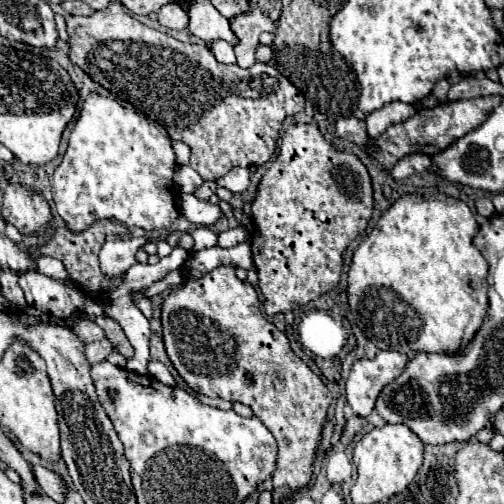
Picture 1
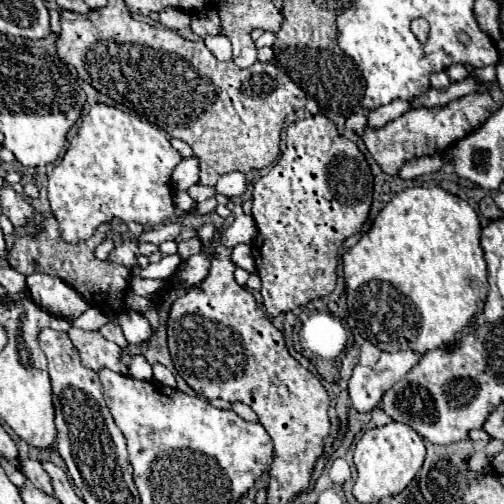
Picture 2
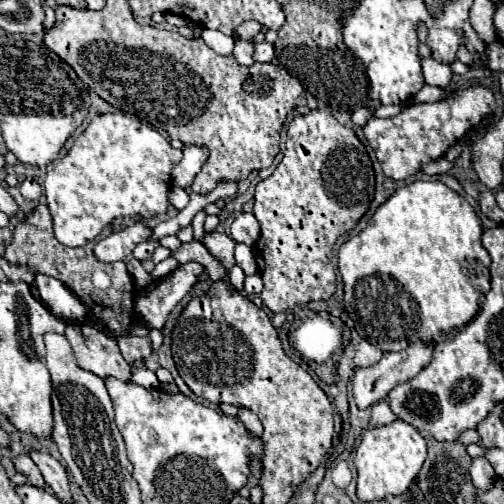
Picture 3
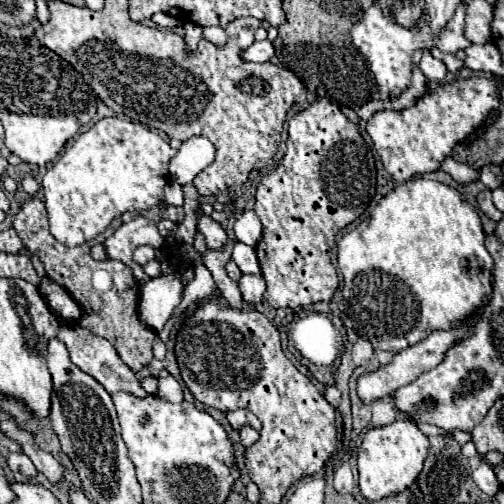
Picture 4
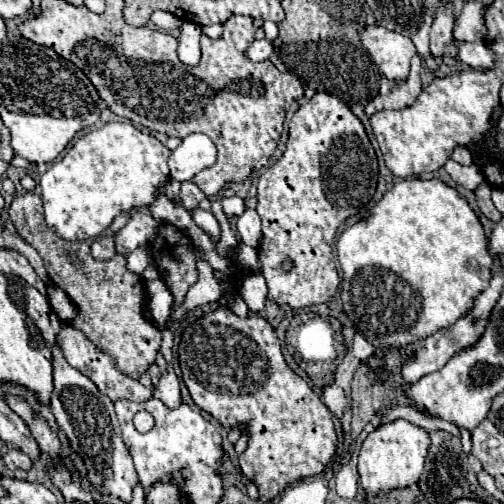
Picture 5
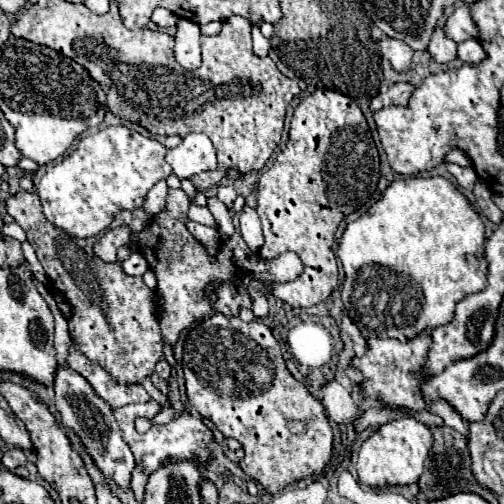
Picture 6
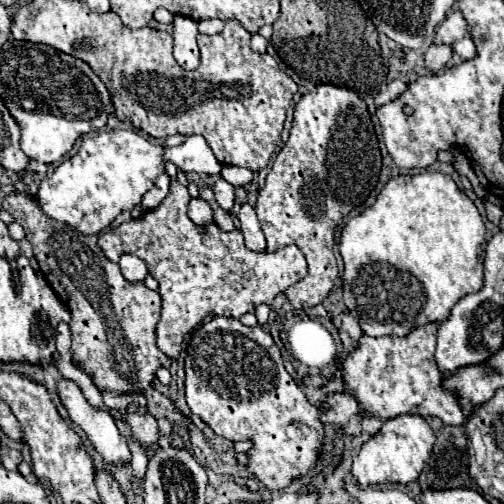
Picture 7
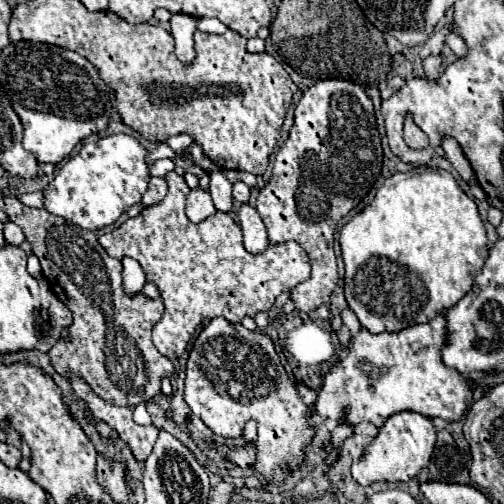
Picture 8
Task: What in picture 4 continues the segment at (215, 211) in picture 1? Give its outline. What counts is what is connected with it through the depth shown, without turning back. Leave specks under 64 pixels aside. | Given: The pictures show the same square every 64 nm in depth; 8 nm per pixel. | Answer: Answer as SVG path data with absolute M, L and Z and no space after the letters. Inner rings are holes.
M170 182L170 184L164 188L164 194L166 194L166 204L172 204L172 206L182 206L184 196L182 196L182 186L180 186L180 184Z

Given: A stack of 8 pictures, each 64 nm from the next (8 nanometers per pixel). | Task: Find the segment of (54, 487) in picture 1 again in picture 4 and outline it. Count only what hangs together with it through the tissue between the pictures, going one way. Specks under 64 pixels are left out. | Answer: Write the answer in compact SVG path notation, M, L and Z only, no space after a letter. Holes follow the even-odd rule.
M22 452L8 454L8 458L6 458L6 460L8 460L8 466L10 466L10 470L12 470L12 472L22 472L22 474L26 474L28 478L36 474L36 468L34 468L32 460L30 460L26 454L22 454Z

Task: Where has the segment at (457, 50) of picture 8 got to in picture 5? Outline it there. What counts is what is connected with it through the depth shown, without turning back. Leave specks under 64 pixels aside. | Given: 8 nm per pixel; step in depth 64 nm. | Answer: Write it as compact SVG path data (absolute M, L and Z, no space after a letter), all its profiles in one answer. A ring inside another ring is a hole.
M462 42L458 48L460 48L458 60L468 64L470 68L484 70L484 68L490 68L494 62L492 50L484 42Z

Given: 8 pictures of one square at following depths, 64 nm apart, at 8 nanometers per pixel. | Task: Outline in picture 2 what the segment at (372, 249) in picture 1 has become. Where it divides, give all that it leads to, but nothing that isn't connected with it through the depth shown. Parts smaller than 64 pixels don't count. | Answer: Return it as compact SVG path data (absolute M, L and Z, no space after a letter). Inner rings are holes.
M412 186L412 188L404 188L402 192L398 192L382 210L380 214L374 218L372 228L352 246L342 254L342 268L344 268L344 280L346 280L346 298L348 298L348 312L350 316L356 320L356 330L360 332L360 336L368 342L372 342L374 346L378 346L380 350L386 352L398 352L398 350L416 350L416 352L428 352L432 348L442 348L452 344L460 332L464 328L468 328L468 324L474 320L476 314L482 312L484 308L484 300L488 294L488 270L486 270L486 260L484 260L484 250L480 248L480 222L478 222L478 214L474 212L474 208L446 192L440 186Z

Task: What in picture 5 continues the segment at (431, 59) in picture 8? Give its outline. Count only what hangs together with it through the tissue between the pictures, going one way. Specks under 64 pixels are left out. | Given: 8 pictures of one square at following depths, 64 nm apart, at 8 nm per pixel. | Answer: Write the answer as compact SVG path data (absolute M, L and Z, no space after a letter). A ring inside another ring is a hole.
M442 2L436 16L434 16L434 24L430 30L430 50L434 58L440 56L456 56L458 48L452 44L454 36L452 36L452 26L454 26L454 16L450 12L450 2Z

